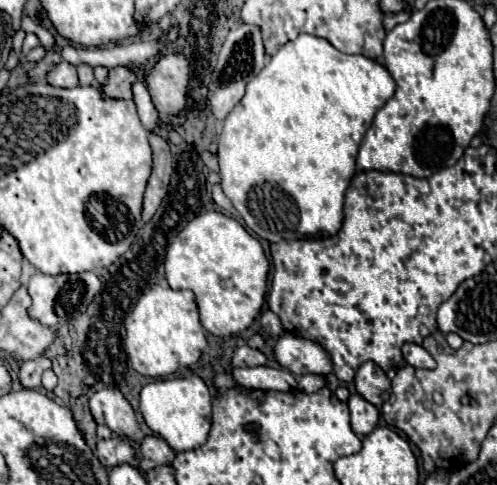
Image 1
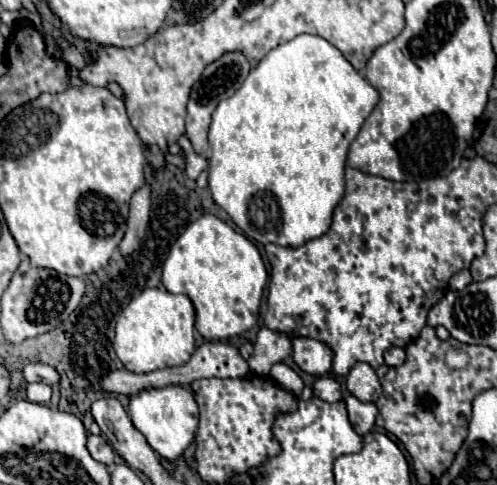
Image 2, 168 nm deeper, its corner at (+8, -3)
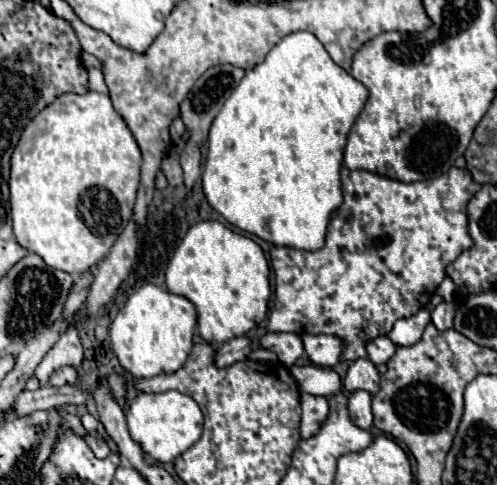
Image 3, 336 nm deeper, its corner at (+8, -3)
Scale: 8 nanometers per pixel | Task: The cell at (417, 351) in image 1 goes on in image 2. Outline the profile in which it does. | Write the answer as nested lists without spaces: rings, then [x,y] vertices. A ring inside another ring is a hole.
[[[392,346],[392,348],[388,348],[388,350],[384,352],[384,362],[386,362],[388,366],[400,366],[400,364],[404,362],[404,356],[406,356],[404,348]]]

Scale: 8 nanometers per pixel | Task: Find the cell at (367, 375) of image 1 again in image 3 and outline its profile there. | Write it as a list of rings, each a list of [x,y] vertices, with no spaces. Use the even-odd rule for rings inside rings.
[[[360,358],[350,364],[348,374],[344,378],[344,388],[348,392],[366,390],[370,394],[376,394],[380,390],[380,374],[376,366],[368,358]]]

